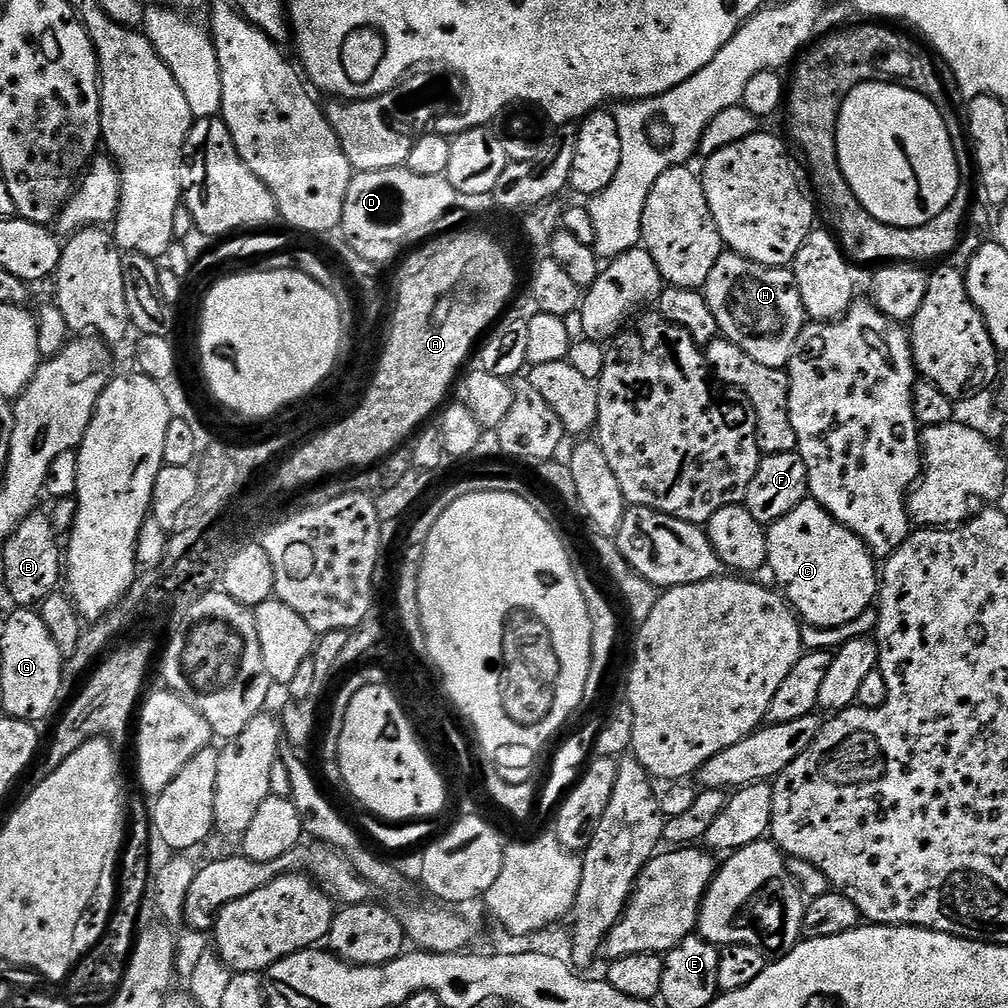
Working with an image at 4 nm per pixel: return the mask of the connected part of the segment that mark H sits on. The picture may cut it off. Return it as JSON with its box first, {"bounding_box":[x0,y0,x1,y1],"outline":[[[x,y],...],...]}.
{"bounding_box":[702,250,806,369],"outline":[[[728,250],[714,262],[702,291],[710,310],[714,310],[714,318],[718,318],[723,339],[734,342],[762,366],[787,369],[798,334],[806,323],[802,294],[798,294],[791,267],[762,266]]]}

